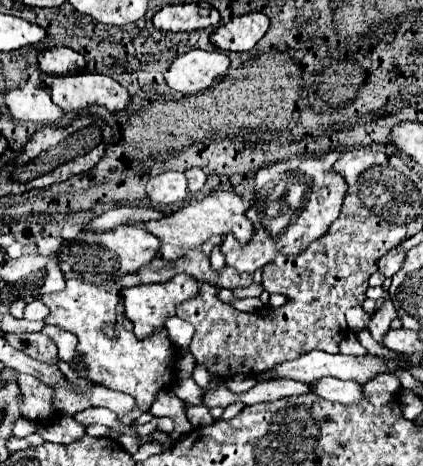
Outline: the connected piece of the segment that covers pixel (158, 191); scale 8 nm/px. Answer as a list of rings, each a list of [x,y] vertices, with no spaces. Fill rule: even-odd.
[[[165,172],[147,182],[147,196],[153,204],[175,204],[187,198],[187,178],[183,172]]]

